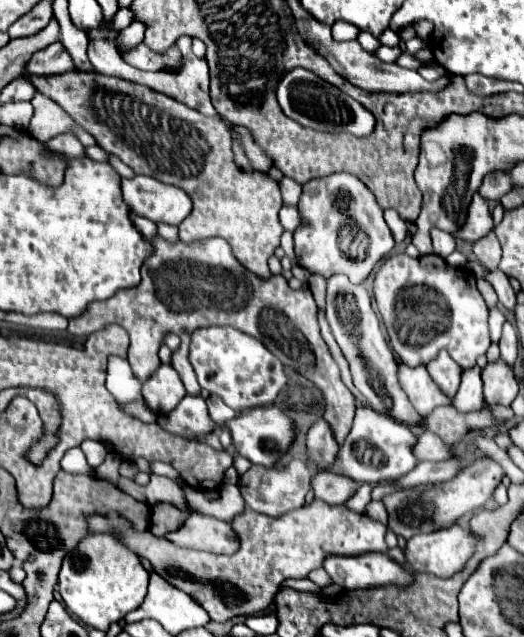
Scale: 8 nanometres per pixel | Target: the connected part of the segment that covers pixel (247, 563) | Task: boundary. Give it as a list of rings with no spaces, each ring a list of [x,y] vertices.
[[[312,499],[310,505],[294,509],[278,519],[246,509],[232,521],[240,539],[240,549],[234,555],[214,555],[174,547],[174,543],[164,537],[156,537],[150,531],[134,531],[134,525],[116,511],[110,511],[108,515],[90,515],[86,517],[86,523],[90,533],[108,531],[118,535],[124,545],[148,559],[158,575],[192,595],[210,613],[212,621],[228,621],[232,617],[266,611],[288,577],[308,577],[312,569],[322,567],[322,561],[328,555],[388,551],[384,543],[386,525],[364,513],[348,509],[346,505],[322,503],[322,499]]]

